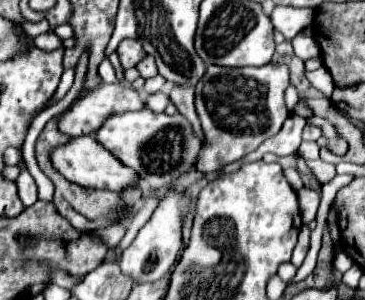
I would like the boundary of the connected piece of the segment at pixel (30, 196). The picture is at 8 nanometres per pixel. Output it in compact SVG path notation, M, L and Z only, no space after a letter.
M20 161L20 167L22 167L22 173L16 179L16 185L18 185L18 195L20 195L22 203L24 203L24 207L28 207L28 205L34 205L38 201L38 187L36 187L32 175L26 171L22 161Z

